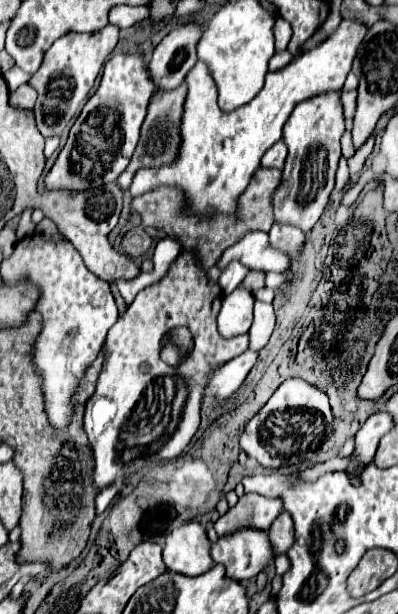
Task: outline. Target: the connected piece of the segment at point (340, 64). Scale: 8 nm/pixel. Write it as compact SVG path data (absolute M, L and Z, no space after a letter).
M343 20L341 26L317 48L307 50L301 58L295 58L289 66L277 72L267 72L261 92L249 104L243 104L243 108L237 108L229 114L219 110L215 82L207 66L203 66L203 62L197 62L185 78L187 98L183 106L181 144L177 158L165 166L139 170L129 188L131 196L141 196L159 186L167 186L177 188L183 194L183 212L197 214L205 220L217 214L237 216L239 196L251 182L253 174L259 170L265 150L281 140L283 126L293 108L307 98L343 88L365 32L365 24Z

